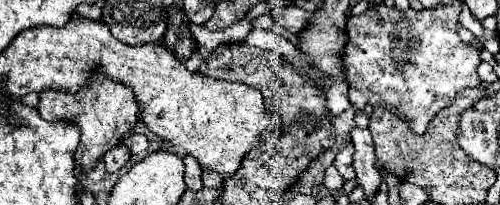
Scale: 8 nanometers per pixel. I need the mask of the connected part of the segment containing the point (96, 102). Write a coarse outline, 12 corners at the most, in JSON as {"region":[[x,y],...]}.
{"region":[[93,71],[77,93],[43,91],[47,121],[81,127],[79,169],[133,131],[133,89]]}

